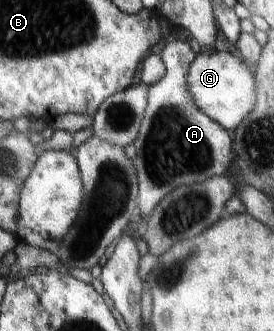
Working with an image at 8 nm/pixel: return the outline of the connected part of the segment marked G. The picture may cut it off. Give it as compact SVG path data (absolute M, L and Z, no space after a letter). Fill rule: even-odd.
M223 45L216 51L197 54L188 66L185 84L196 107L226 131L234 129L252 111L257 96L252 67L240 59L234 50Z

